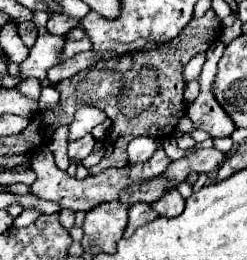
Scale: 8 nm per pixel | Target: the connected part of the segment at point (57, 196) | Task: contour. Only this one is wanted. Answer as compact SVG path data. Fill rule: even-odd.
M42 146L32 158L32 170L36 172L36 182L30 188L32 188L32 194L36 194L42 200L50 200L50 202L60 204L60 208L70 208L74 212L78 212L78 210L88 212L94 206L102 204L102 202L118 200L120 194L124 190L128 190L130 186L134 186L134 184L140 184L140 182L146 182L146 180L162 176L166 172L166 168L170 166L170 162L172 160L166 156L164 148L158 148L156 154L146 162L128 164L124 168L108 168L108 170L96 174L96 176L86 176L84 180L78 180L78 178L72 178L66 172L58 170L58 166L54 164L54 154L46 146Z

